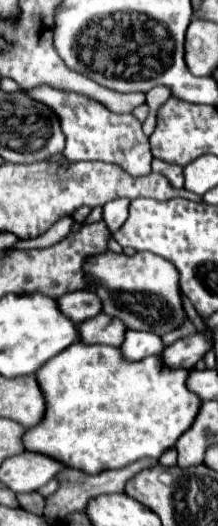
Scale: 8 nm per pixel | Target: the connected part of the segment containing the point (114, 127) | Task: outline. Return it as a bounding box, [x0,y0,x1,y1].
[27,85,151,177]

